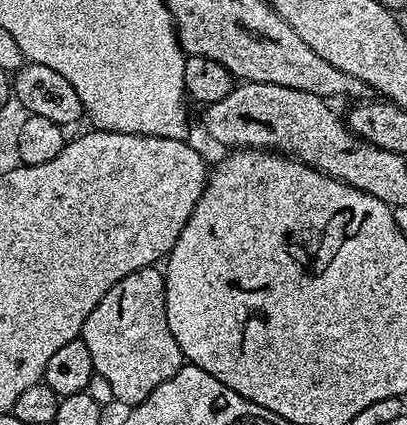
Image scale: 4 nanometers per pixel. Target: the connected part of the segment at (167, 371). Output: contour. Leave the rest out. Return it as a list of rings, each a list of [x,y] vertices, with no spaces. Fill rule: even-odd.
[[[157,266],[136,269],[136,273],[128,273],[88,313],[88,321],[82,326],[81,339],[88,345],[88,353],[92,353],[94,373],[105,378],[112,385],[115,399],[128,404],[139,403],[152,393],[168,377],[172,377],[184,366],[184,356],[180,345],[176,345],[176,337],[172,337],[172,329],[168,329],[168,313],[166,312],[166,276]]]

